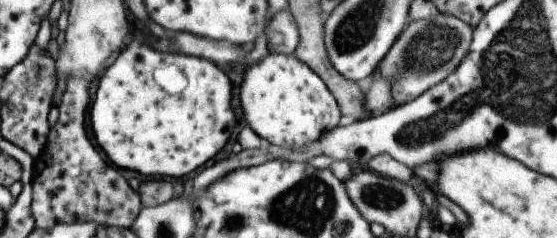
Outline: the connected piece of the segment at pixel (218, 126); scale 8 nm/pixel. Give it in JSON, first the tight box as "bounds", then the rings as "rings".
{"bounds":[88,39,234,177],"rings":[[[132,39],[130,43],[124,45],[118,52],[118,56],[111,63],[102,76],[96,83],[96,91],[94,91],[94,97],[89,101],[88,115],[88,130],[89,134],[94,142],[94,145],[106,158],[108,157],[109,163],[114,163],[118,169],[129,169],[130,171],[136,171],[144,177],[184,177],[192,171],[196,171],[198,167],[202,167],[206,161],[210,161],[212,157],[216,157],[218,151],[222,151],[222,147],[226,145],[228,137],[230,137],[230,129],[234,125],[234,114],[230,107],[231,95],[230,95],[230,81],[228,77],[218,69],[214,67],[210,61],[204,61],[204,59],[198,59],[198,57],[188,57],[188,55],[182,55],[182,53],[164,53],[164,51],[154,51],[150,49],[146,42],[138,41],[138,39]]]}

